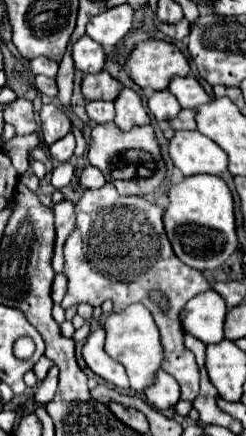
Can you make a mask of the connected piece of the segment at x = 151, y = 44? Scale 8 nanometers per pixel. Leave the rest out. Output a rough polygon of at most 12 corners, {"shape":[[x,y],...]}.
{"shape":[[168,41],[134,45],[124,65],[142,89],[162,91],[188,75],[188,59]]}

